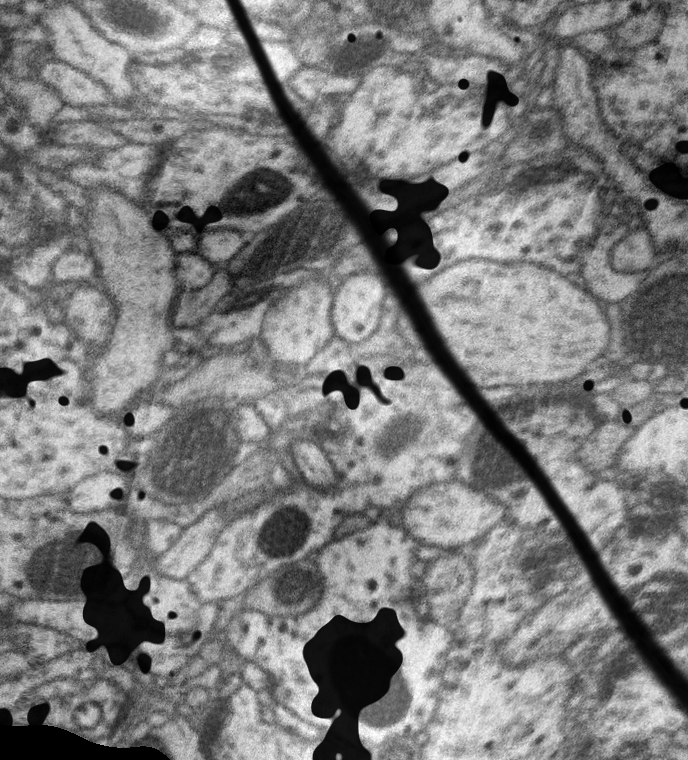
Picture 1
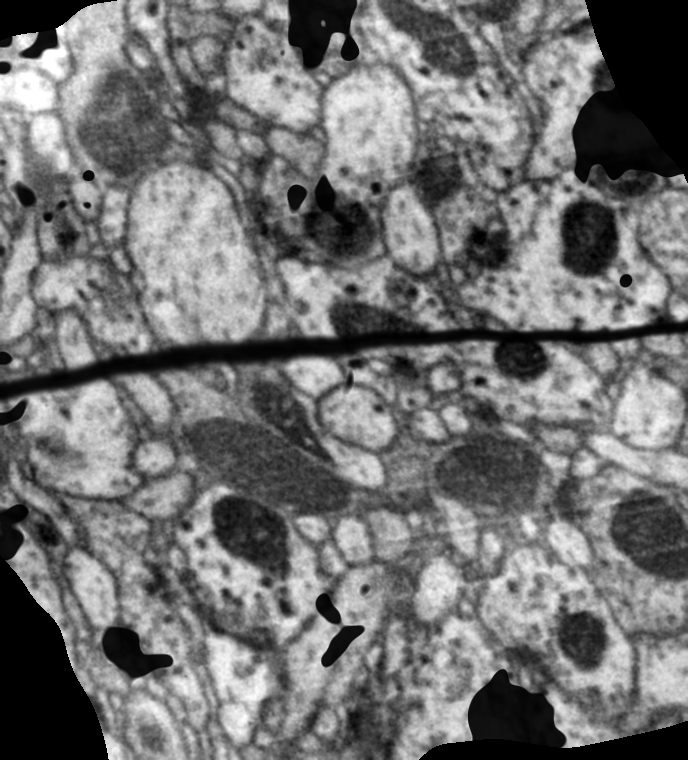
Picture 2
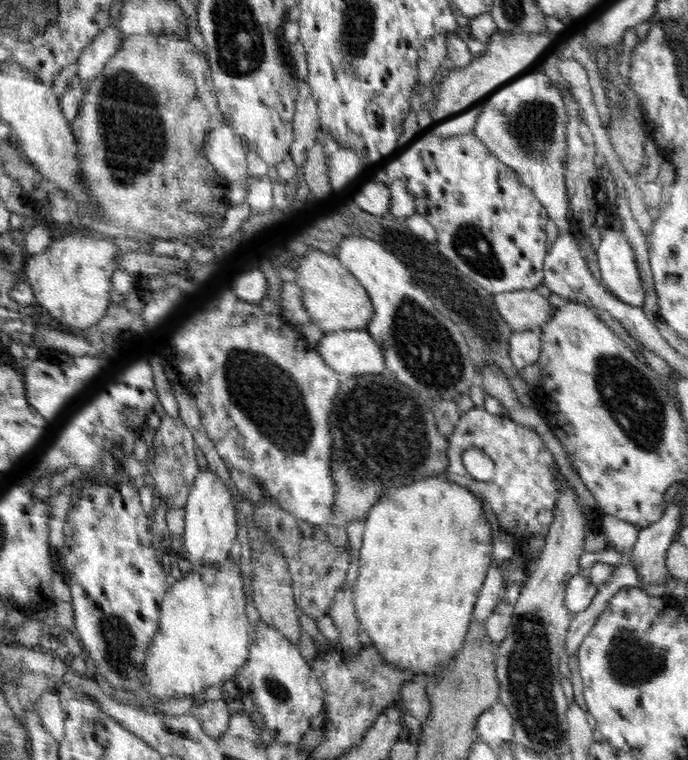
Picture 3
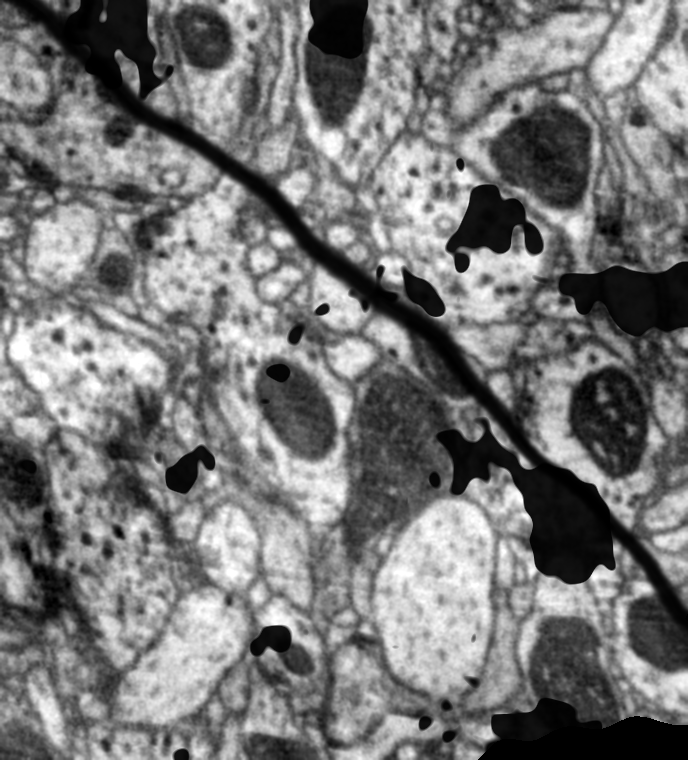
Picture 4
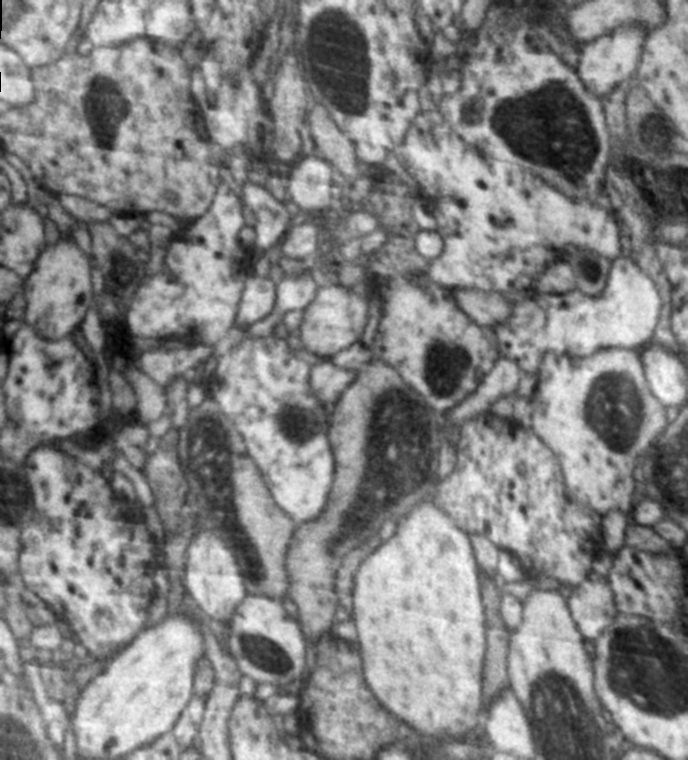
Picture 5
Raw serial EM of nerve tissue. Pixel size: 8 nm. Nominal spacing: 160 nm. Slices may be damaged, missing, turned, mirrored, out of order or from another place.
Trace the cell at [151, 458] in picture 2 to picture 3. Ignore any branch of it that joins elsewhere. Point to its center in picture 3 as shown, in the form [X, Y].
[524, 349]

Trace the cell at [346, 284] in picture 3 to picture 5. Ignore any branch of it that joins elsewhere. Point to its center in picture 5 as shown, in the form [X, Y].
[335, 322]

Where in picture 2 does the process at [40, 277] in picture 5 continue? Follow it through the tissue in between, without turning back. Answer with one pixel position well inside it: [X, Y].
[648, 414]

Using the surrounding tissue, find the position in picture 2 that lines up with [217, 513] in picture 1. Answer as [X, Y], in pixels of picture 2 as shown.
[541, 423]

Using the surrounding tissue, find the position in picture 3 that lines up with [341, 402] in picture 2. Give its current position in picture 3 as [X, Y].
[361, 315]

